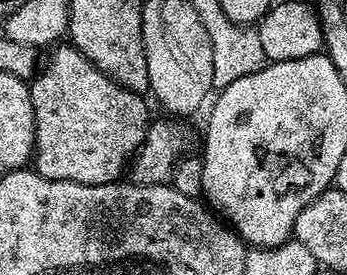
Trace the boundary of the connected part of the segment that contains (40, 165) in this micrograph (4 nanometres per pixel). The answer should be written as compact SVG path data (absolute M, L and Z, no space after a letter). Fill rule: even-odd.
M71 43L57 44L49 53L52 54L46 57L42 68L30 82L36 128L35 172L41 173L46 179L87 185L111 185L119 182L123 178L120 176L123 173L125 176L137 149L144 142L150 124L148 105L143 101L145 98L110 79Z

